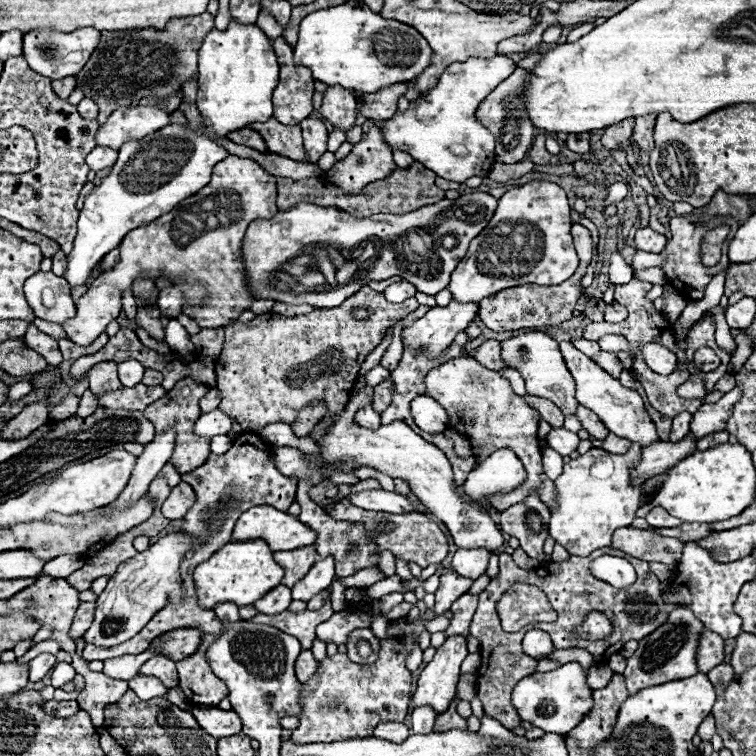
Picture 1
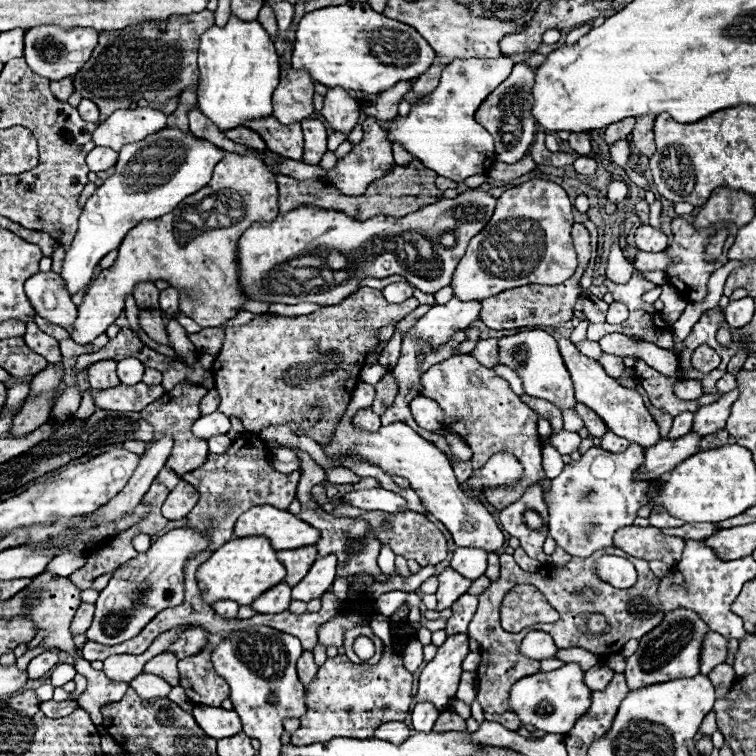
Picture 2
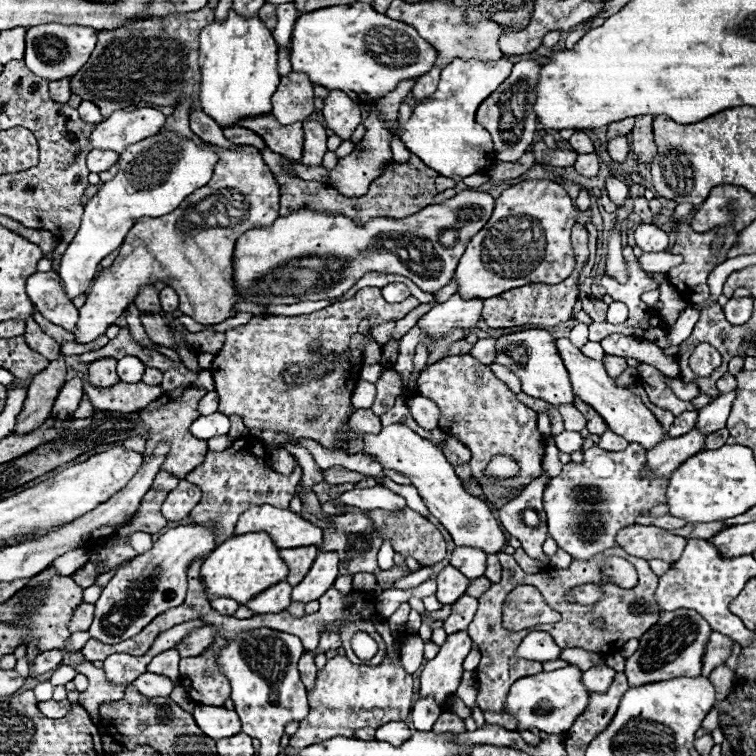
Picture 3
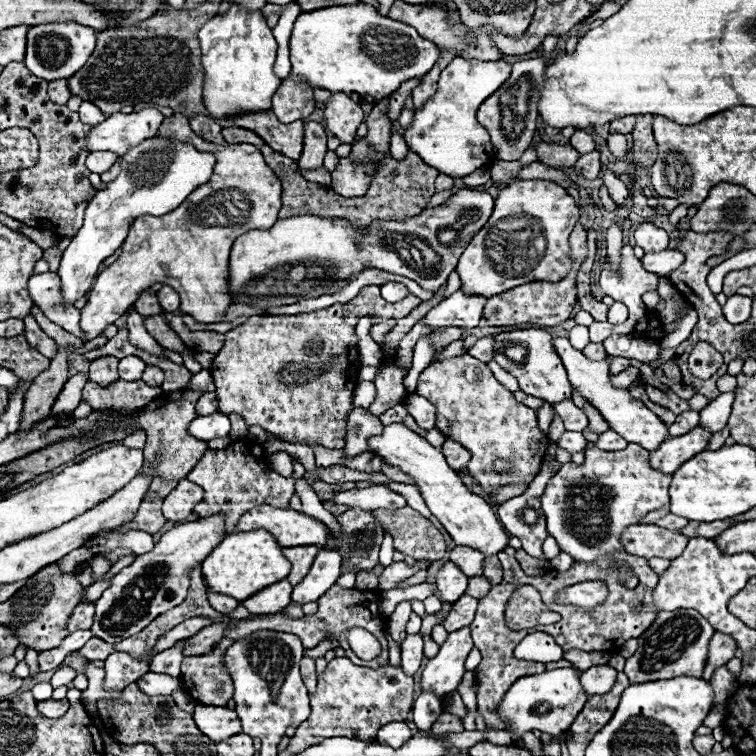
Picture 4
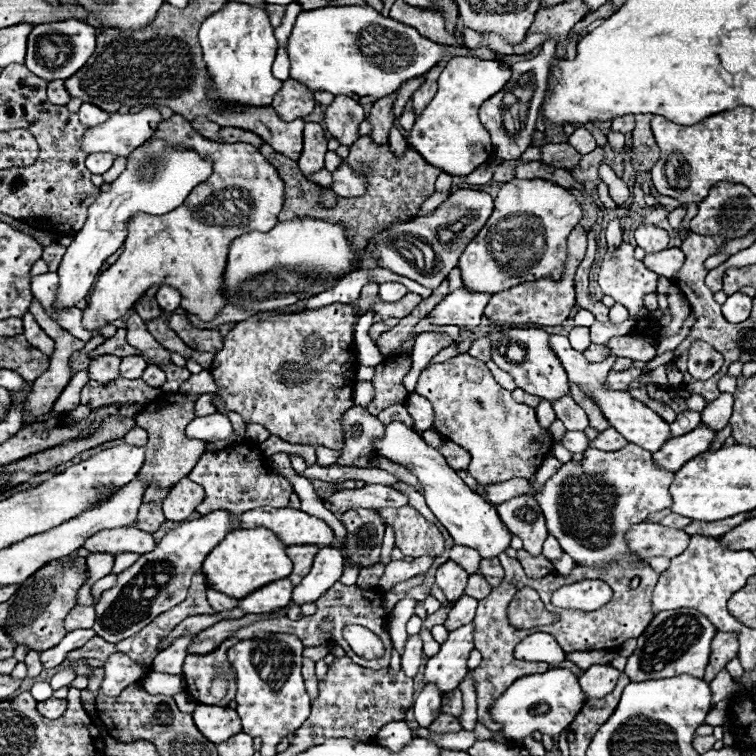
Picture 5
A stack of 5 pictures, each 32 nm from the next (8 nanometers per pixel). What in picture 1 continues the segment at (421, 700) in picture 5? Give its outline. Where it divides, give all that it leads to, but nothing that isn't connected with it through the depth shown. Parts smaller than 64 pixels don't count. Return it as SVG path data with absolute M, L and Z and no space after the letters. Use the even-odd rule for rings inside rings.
M430 706L414 708L412 716L410 716L414 734L430 734L430 730L434 726L434 718L436 718L436 712Z

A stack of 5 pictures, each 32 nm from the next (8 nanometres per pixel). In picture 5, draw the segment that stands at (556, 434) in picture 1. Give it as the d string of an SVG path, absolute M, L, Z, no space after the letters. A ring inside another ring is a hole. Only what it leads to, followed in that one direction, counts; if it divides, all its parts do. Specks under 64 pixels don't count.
M574 430L574 432L566 432L564 438L562 438L562 444L574 454L584 454L588 450L588 436L584 434L584 430Z

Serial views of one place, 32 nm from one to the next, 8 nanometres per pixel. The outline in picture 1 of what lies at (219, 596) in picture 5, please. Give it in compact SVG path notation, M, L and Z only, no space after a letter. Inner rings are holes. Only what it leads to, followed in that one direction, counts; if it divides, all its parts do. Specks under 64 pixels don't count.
M220 602L218 608L214 608L216 616L228 624L234 624L234 622L240 622L240 616L238 616L238 606L232 604L232 602Z

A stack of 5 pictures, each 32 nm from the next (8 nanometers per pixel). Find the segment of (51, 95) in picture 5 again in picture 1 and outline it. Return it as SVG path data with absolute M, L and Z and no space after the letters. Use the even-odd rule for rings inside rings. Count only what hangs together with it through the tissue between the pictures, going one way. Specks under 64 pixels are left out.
M62 78L58 82L52 82L52 90L58 94L58 98L68 98L76 88L76 78Z

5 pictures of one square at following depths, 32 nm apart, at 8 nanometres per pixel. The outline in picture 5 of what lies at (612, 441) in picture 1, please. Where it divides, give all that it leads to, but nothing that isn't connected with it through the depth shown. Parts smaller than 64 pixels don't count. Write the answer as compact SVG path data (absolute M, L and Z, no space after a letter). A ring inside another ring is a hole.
M614 428L600 432L589 444L590 448L598 448L604 452L614 452L614 450L620 450L622 446L626 446L626 440Z

